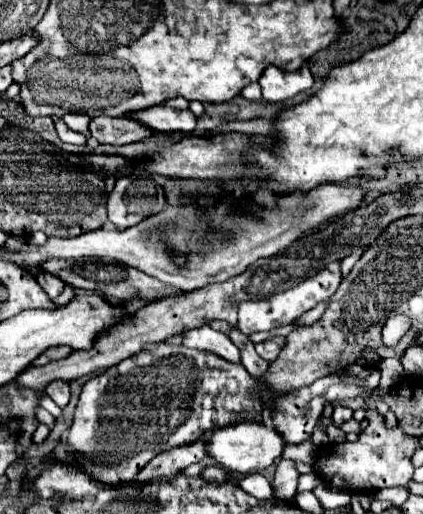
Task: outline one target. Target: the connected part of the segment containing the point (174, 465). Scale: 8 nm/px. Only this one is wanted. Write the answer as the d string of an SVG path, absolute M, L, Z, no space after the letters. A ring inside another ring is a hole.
M208 435L198 437L194 443L182 445L182 447L172 447L170 451L164 451L156 455L138 475L136 481L152 481L160 477L172 477L176 471L186 469L192 463L200 463L206 457L206 443Z

